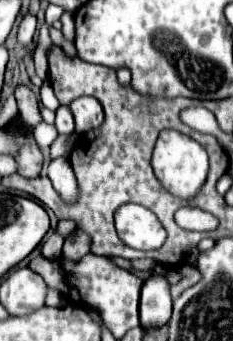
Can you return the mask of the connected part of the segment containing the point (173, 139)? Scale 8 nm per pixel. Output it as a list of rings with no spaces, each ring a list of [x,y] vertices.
[[[164,130],[156,142],[154,154],[152,154],[152,168],[156,178],[162,182],[162,186],[176,198],[180,200],[192,200],[196,196],[196,188],[200,190],[202,184],[206,182],[208,176],[208,154],[202,144],[198,144],[194,138],[174,132],[174,130]]]

